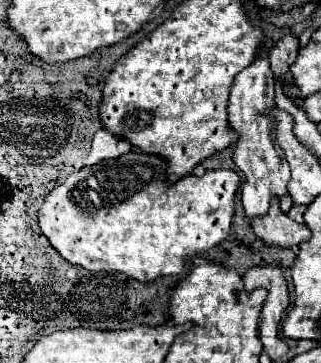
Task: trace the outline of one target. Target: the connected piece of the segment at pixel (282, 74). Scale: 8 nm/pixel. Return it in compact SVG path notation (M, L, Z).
M286 36L272 48L270 66L274 72L274 80L278 80L282 84L284 94L292 100L292 104L302 106L304 98L300 96L300 90L296 90L292 86L292 72L290 72L290 64L296 60L296 56L298 56L298 38Z

